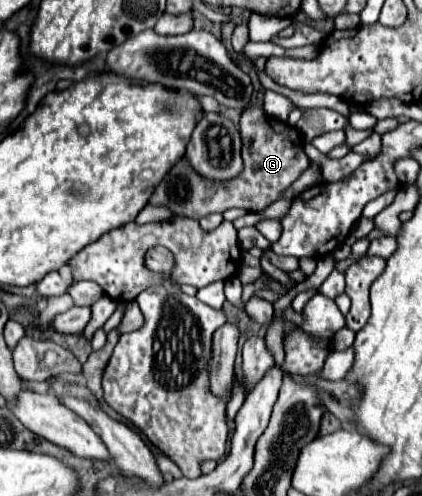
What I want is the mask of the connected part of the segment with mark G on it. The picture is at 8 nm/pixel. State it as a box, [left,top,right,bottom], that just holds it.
[151,104,311,220]

